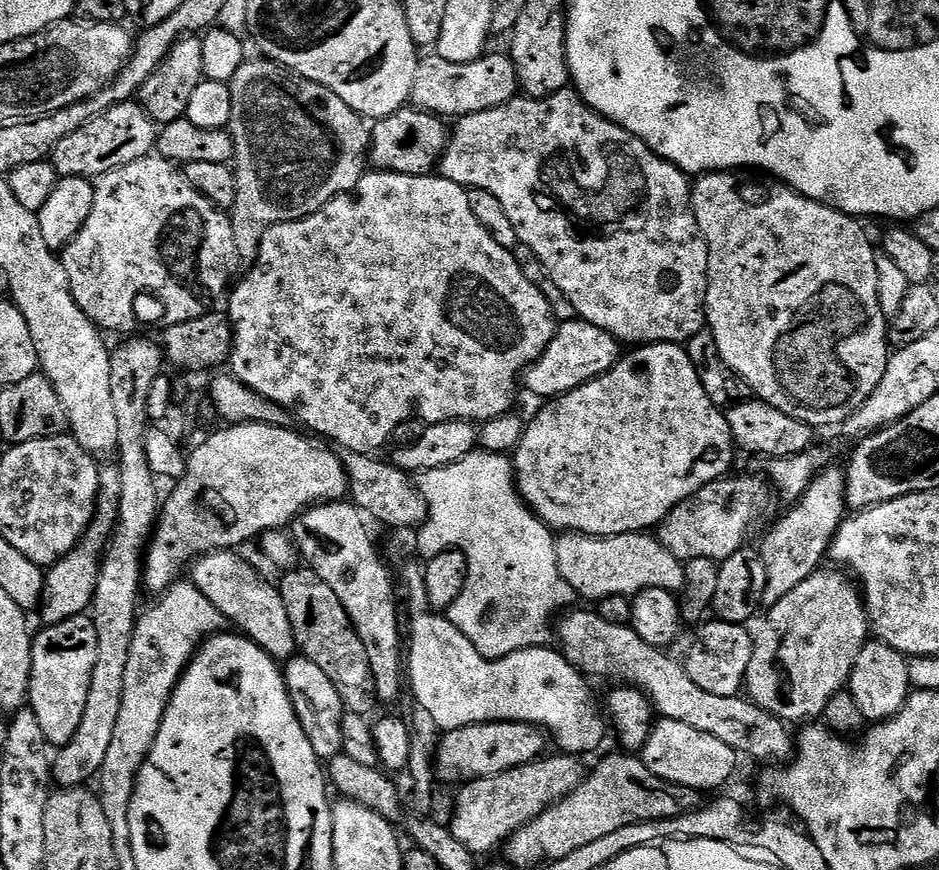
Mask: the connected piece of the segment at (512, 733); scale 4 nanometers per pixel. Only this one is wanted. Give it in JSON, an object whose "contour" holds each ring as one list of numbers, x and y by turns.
{"contour":[[487,720,485,724,462,726,453,732,444,732,439,737,434,755,435,775,441,781,449,780,455,786,469,780,490,780,494,776,501,776,506,770,521,768,541,759,547,744,550,744,550,740,544,729,533,724]]}

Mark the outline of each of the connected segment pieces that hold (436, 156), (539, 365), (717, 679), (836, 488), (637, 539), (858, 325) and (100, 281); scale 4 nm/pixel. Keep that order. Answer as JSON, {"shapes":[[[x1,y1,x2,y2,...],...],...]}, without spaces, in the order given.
{"shapes":[[[414,106,399,108,394,114,371,125,370,164,381,172,397,172,411,176,429,175,439,165,448,144,450,128,441,117,421,112]],[[579,318,565,320,557,327,550,346,536,359,534,364,529,364,522,373,522,384,529,388,536,396,555,398,566,392,573,392,586,382,606,374,620,360,622,345,613,338,609,332,598,326,588,324]],[[719,618,710,620,695,629,696,637,688,648,688,657,682,660,684,669,691,680,709,694,718,694,718,698,739,696,746,684,753,633,747,632,749,629,743,624,731,624]],[[825,467,820,475,812,479,812,484,803,496,791,505,792,508,768,533,758,545,760,560,764,563,764,598,763,603,776,604,798,582,814,574,826,560,832,537,846,519,846,501,844,499,845,469]],[[578,532,561,535,556,541,558,554,558,570,562,578,572,587,577,597,585,596,588,600,599,602,611,596,627,596,629,598,647,588,665,588,667,592,679,593,686,583,686,568,681,560,674,558,670,550,660,545,655,535,642,532,618,534,617,536,582,536]],[[705,172,703,176,695,177,692,189,692,209,694,210,694,218,700,227,700,233,704,235,708,241,708,289,706,290,706,298,704,299,704,310,706,313,706,328,711,332,718,354,726,362,726,366,734,375,739,378,750,389,751,395,757,400,766,402,770,406,774,406,778,410,782,410,786,414,790,414,794,419,801,420,812,425,813,429,820,430,827,424,843,425,844,421,852,415,852,411,858,406,862,406,862,402,866,402,866,398,870,398,870,394,874,394,874,386,878,386,878,382,882,382,882,374,886,374,886,366,888,365,888,357,890,355,890,345,888,343,888,320,884,315,882,306,878,302,878,266,876,258,877,249,872,249,872,240,868,237,868,232,863,228,861,221,855,216,847,216,844,212,831,208,829,204,825,204,818,200,811,200,803,196,801,192,795,192,793,188,789,188,787,184,779,182,768,182,772,184,759,184,756,180,747,180,747,175,731,172]],[[149,154,138,162,130,162,130,166,122,166,118,170,110,170,110,174,101,176,95,181,94,187,96,193,94,194,94,206,90,210,90,218,86,218,80,233,63,248,62,259,64,261,64,269,67,270,68,277,70,278,72,295,82,302,84,313,90,317,92,323,97,328,105,333,130,331,132,323,136,320,136,299,143,292,157,292,164,299,165,306,168,307,167,323,177,324,183,320,193,320,199,316,205,316,215,305,212,303,220,295,223,297,229,291,230,285,237,275,236,266,240,266,242,262,238,250,234,247,231,219,221,209,217,208,211,200,207,200,198,190,194,190,194,186,190,186,190,182,184,177,183,171,173,164,172,161,163,160,162,157,155,154]]]}

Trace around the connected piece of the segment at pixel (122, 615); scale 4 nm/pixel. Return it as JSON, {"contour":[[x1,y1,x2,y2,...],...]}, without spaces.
{"contour":[[128,340,125,344,120,344,117,348,111,349,112,354,112,365,110,366,110,398,114,405,114,418,118,425,118,446,116,447,115,455,118,458,118,465,121,470,122,478,122,496,121,505,118,508,118,518,115,532,112,535,112,539,107,544,107,551,104,552,100,561,100,573,98,574,97,584,93,590,93,600,90,607,90,615,94,622,94,630,98,630,98,658,94,658,94,674,90,674,90,690,86,694,86,711,82,713,82,726,78,726,78,730,74,734,74,738,70,738,70,742,63,745,55,753,54,756,54,780,60,788,78,788,87,785,88,779,99,777,100,767,102,762,106,762,106,750,110,748,110,741,114,738,114,726,118,726,118,713,122,711,122,694,124,693,124,679,126,678,126,662,130,662,130,642,134,638,134,630,136,629,136,622,138,619,138,607,136,608,136,599,139,598,140,592,142,593,142,561,146,555,146,549,150,543,150,537,156,527,156,521,158,519,158,513,162,507,162,492,156,489,158,485,158,478,150,470,150,462,146,462,146,434,150,427,150,421,148,418,148,399,150,398,150,390,154,386,154,382,162,374,160,367,165,367,166,358,162,353,162,348,159,343,156,344,152,340]]}

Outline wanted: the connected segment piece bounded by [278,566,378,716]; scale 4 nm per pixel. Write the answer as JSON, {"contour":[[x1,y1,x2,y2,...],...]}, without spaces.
{"contour":[[307,566,293,567,281,576,284,577,278,580,280,597,290,616,297,649,334,682,334,690,338,690,338,698,342,698,347,711,368,716,371,708,378,704,374,678,370,674,370,658,366,658,366,646,362,646,342,602,338,602,338,594]]}

